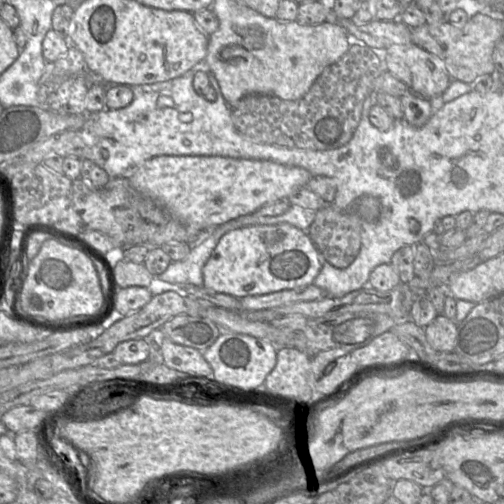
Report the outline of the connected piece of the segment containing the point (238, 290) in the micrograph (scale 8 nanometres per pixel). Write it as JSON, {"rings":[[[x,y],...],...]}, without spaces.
{"rings":[[[288,223],[249,225],[226,232],[202,269],[203,287],[236,298],[264,295],[313,284],[321,269],[319,252],[308,234]]]}

